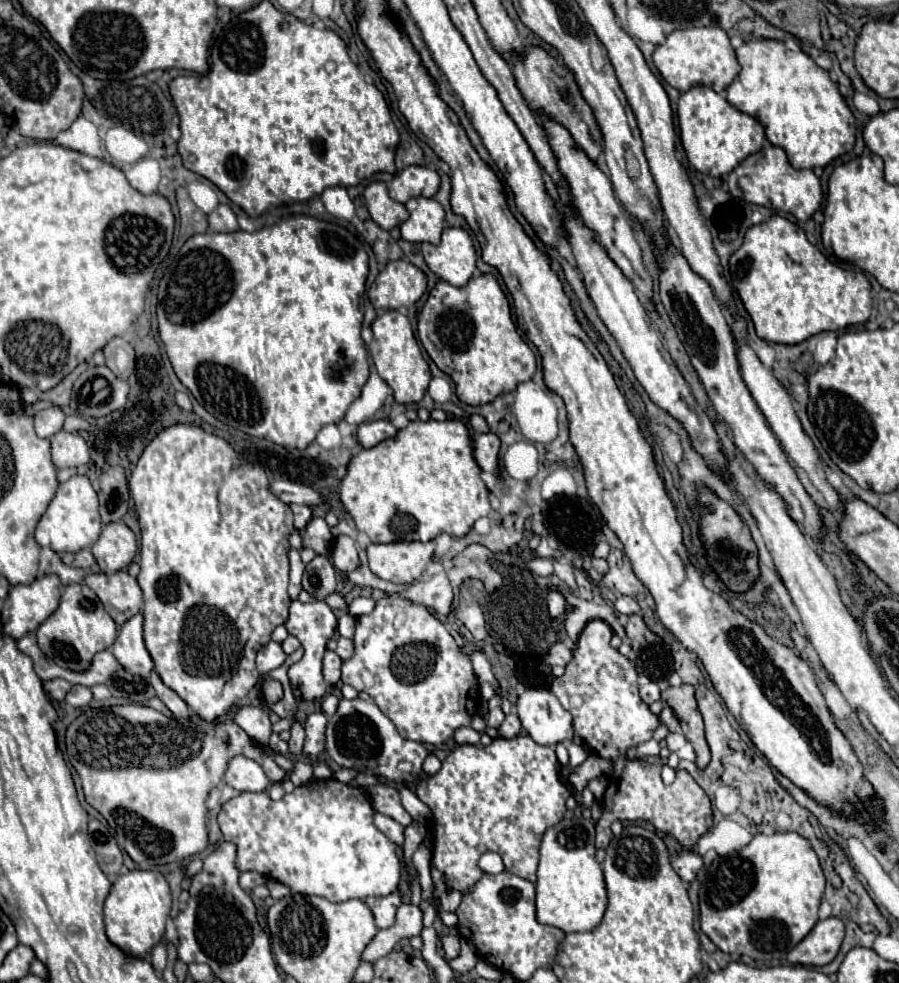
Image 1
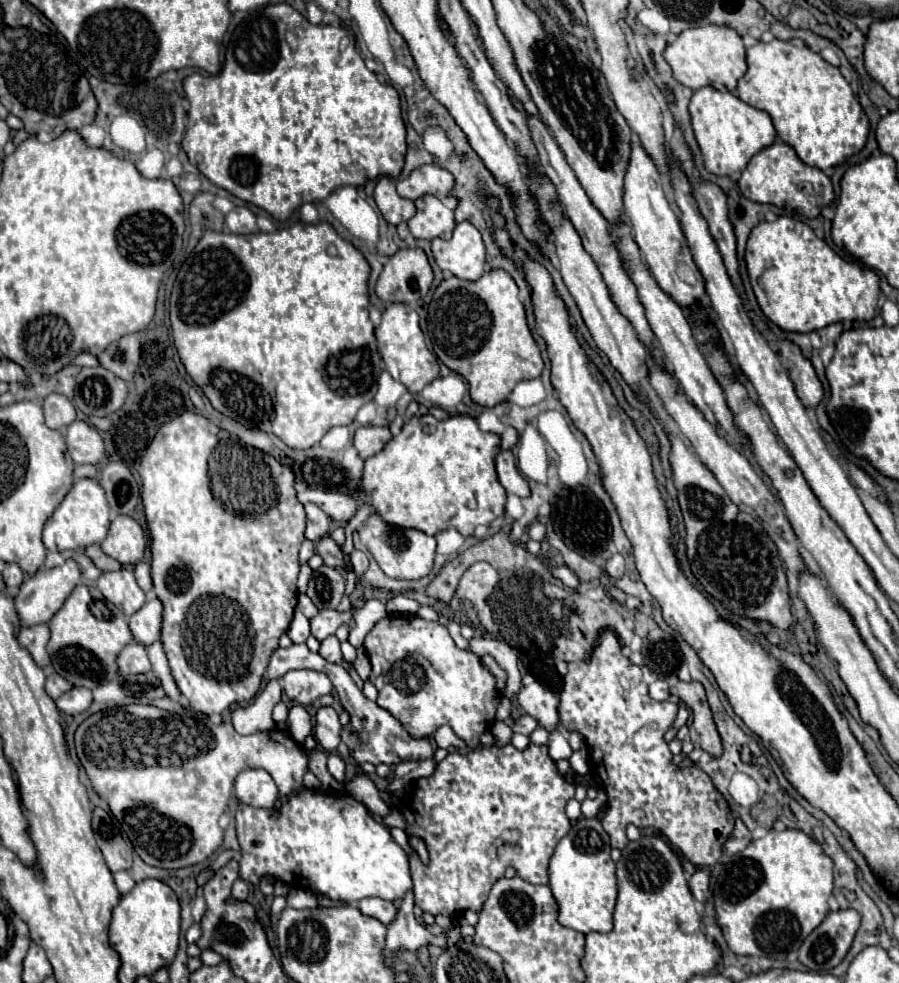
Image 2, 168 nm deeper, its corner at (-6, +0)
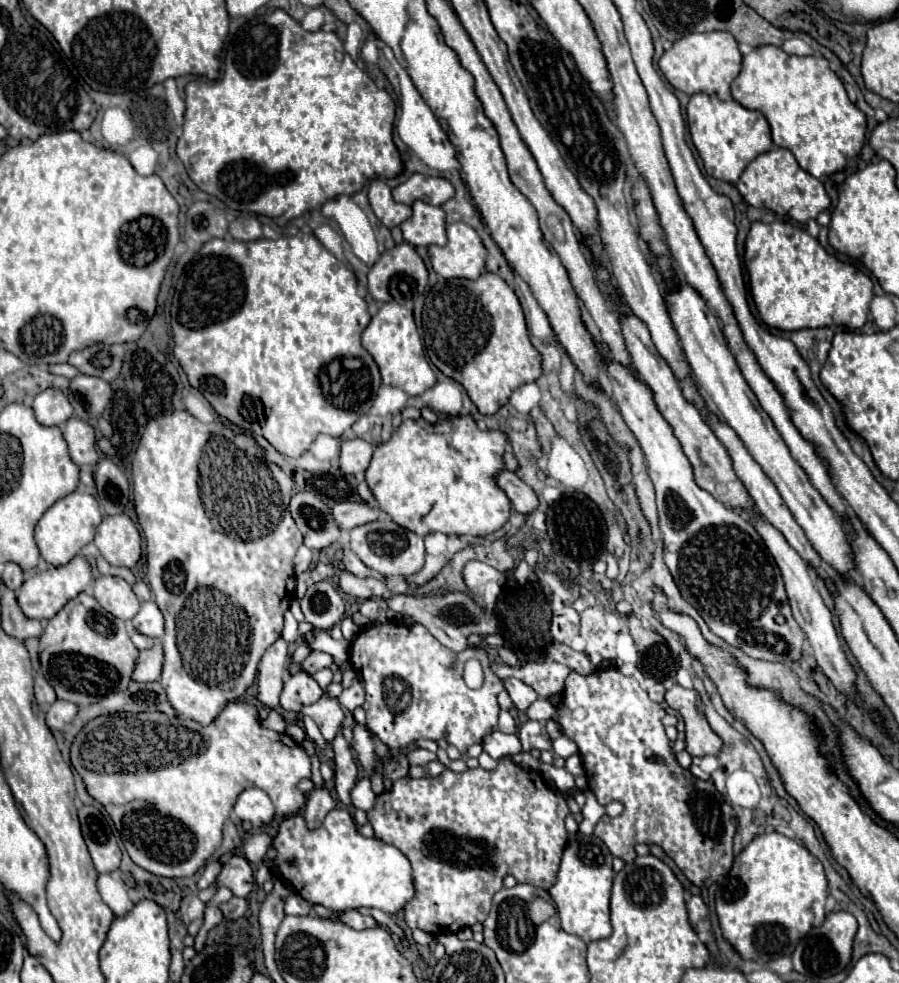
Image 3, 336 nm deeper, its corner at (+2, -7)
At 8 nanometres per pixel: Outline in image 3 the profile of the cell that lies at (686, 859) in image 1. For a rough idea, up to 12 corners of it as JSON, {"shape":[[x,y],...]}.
{"shape":[[690,896],[686,906],[690,924],[696,928],[708,908],[700,896]]}

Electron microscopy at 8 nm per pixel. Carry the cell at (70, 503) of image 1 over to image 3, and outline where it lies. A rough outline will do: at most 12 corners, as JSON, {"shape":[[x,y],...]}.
{"shape":[[76,490],[36,524],[36,544],[52,566],[68,564],[102,514]]}

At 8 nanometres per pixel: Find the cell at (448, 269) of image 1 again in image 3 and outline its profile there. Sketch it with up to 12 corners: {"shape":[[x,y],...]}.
{"shape":[[464,222],[428,256],[444,278],[476,280],[486,262],[482,238]]}

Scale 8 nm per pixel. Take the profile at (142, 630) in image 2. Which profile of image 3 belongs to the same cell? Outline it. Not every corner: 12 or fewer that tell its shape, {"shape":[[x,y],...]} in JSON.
{"shape":[[154,600],[140,606],[132,626],[152,638],[164,636],[164,616]]}

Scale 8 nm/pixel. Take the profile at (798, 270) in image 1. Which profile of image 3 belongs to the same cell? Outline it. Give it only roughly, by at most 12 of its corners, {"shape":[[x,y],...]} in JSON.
{"shape":[[754,222],[746,268],[780,330],[862,328],[872,280],[804,228]]}

